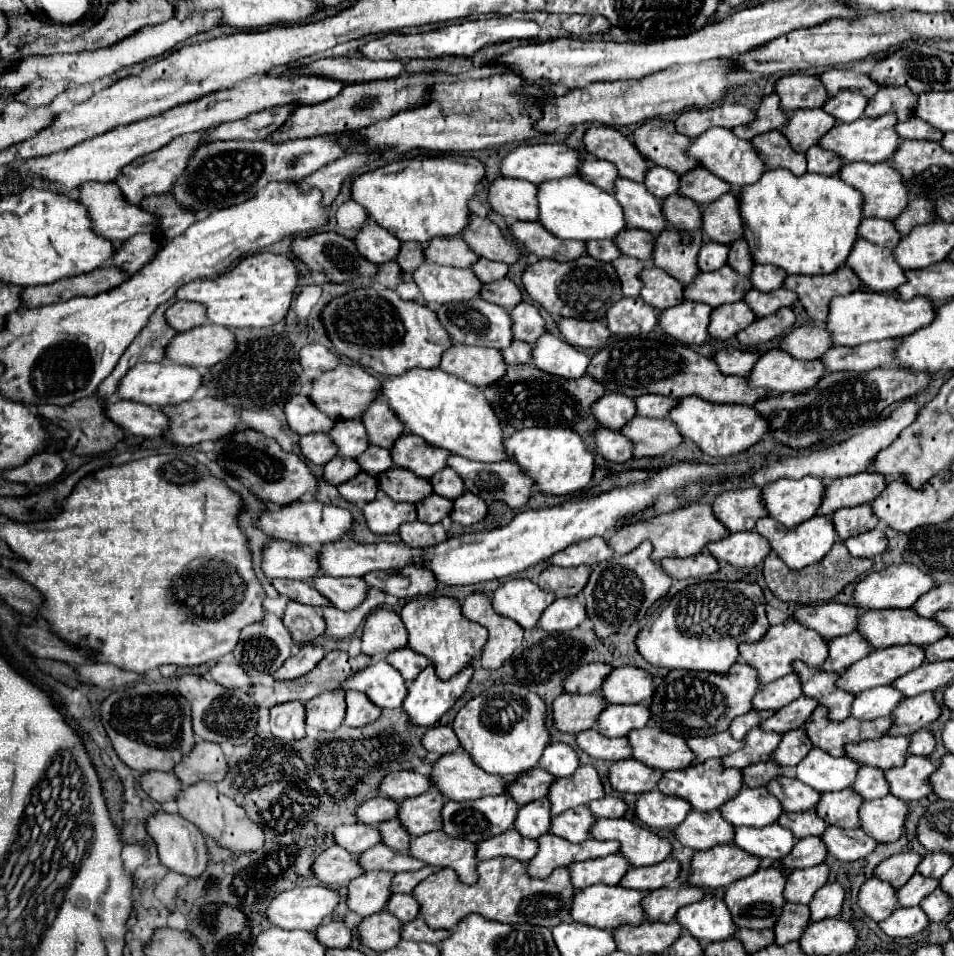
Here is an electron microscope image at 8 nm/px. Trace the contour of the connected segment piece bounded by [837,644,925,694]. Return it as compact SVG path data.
M903 644L879 648L865 656L863 660L855 662L855 666L849 666L837 680L837 686L851 694L859 694L861 690L891 684L899 676L919 668L923 662L925 662L923 646Z

